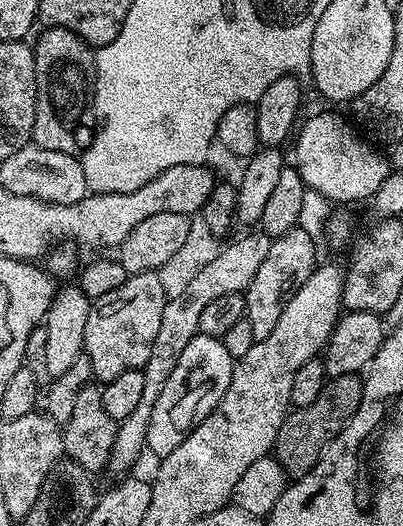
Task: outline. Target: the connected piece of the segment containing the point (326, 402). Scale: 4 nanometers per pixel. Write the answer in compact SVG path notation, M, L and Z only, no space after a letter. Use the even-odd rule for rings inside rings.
M344 374L338 378L329 378L323 392L319 392L311 404L290 409L279 428L275 447L275 457L287 475L294 479L302 478L316 464L322 450L336 438L351 416L355 416L362 396L362 379L357 374Z

